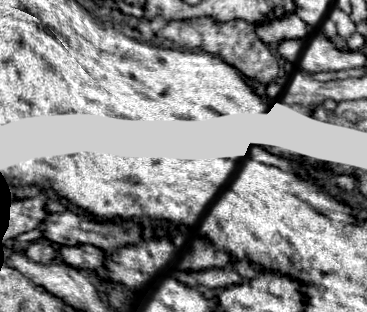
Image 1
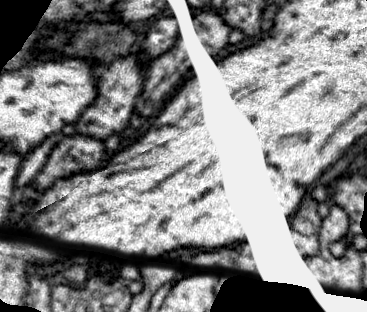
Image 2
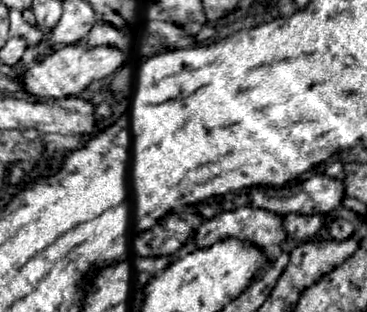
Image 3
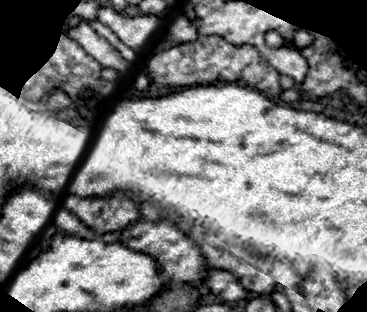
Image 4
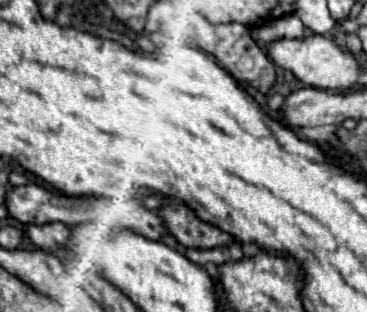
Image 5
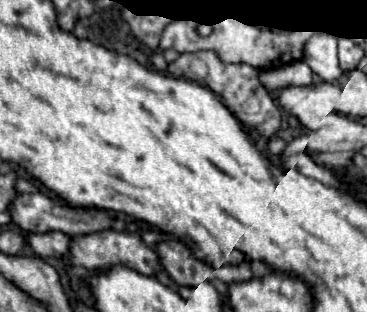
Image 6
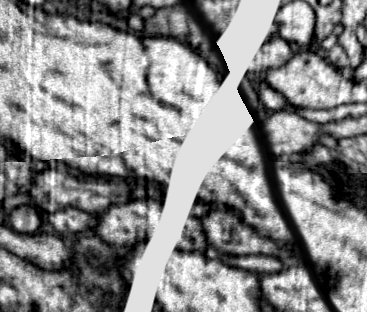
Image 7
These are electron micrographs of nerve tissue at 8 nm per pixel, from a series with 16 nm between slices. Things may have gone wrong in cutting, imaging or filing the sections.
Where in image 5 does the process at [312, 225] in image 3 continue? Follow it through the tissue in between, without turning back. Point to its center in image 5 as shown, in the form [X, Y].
[53, 236]

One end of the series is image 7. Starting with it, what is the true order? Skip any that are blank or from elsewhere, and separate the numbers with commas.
7, 2, 4, 1, 6, 5, 3

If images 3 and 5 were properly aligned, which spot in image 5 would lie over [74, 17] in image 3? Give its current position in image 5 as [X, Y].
[316, 7]

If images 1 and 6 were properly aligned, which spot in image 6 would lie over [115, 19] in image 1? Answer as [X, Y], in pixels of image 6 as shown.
[130, 48]

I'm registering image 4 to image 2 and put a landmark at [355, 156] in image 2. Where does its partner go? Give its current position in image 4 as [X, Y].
[330, 108]

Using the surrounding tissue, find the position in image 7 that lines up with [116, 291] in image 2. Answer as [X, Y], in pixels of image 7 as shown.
[348, 157]

